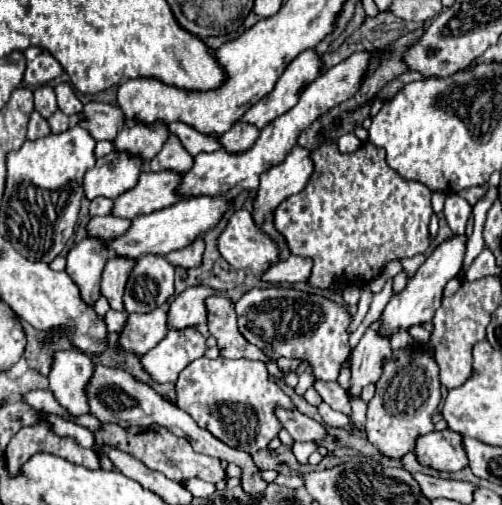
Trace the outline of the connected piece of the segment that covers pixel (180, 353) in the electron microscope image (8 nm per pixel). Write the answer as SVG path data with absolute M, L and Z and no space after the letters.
M195 328L169 330L153 350L141 356L141 364L157 384L175 382L179 372L195 358L201 358L205 350L205 338Z

